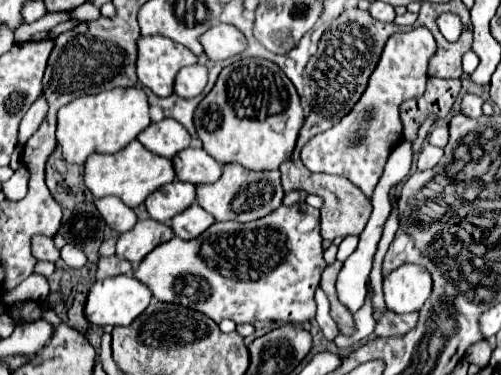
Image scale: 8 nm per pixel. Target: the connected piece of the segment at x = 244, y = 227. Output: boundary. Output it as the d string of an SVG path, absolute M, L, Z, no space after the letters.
M295 204L291 208L279 206L271 216L263 220L241 222L215 222L201 236L193 240L173 238L155 248L135 270L139 282L143 282L155 300L173 302L193 308L215 322L223 318L235 324L253 324L259 320L271 322L305 322L315 318L315 288L325 270L323 246L319 234L317 210L309 204Z

